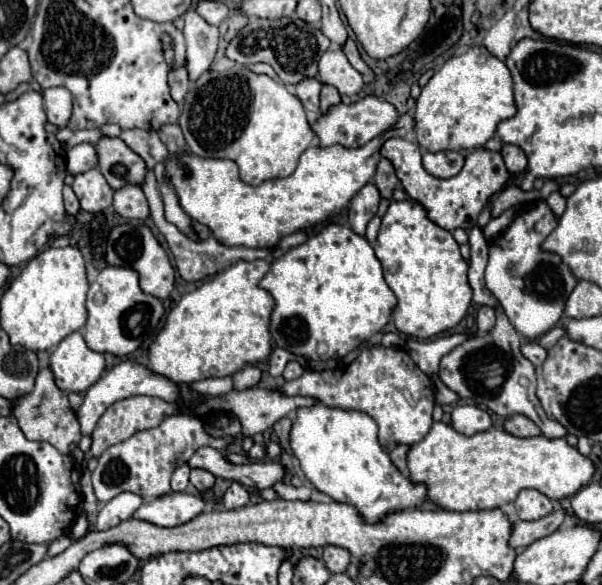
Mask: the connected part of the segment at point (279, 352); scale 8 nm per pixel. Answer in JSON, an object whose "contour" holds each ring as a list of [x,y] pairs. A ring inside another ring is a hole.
{"contour":[[[277,347],[277,349],[271,353],[271,357],[269,357],[269,373],[271,373],[273,377],[279,377],[279,375],[283,373],[285,365],[287,365],[291,359],[293,359],[293,355],[291,355],[289,351]]]}

